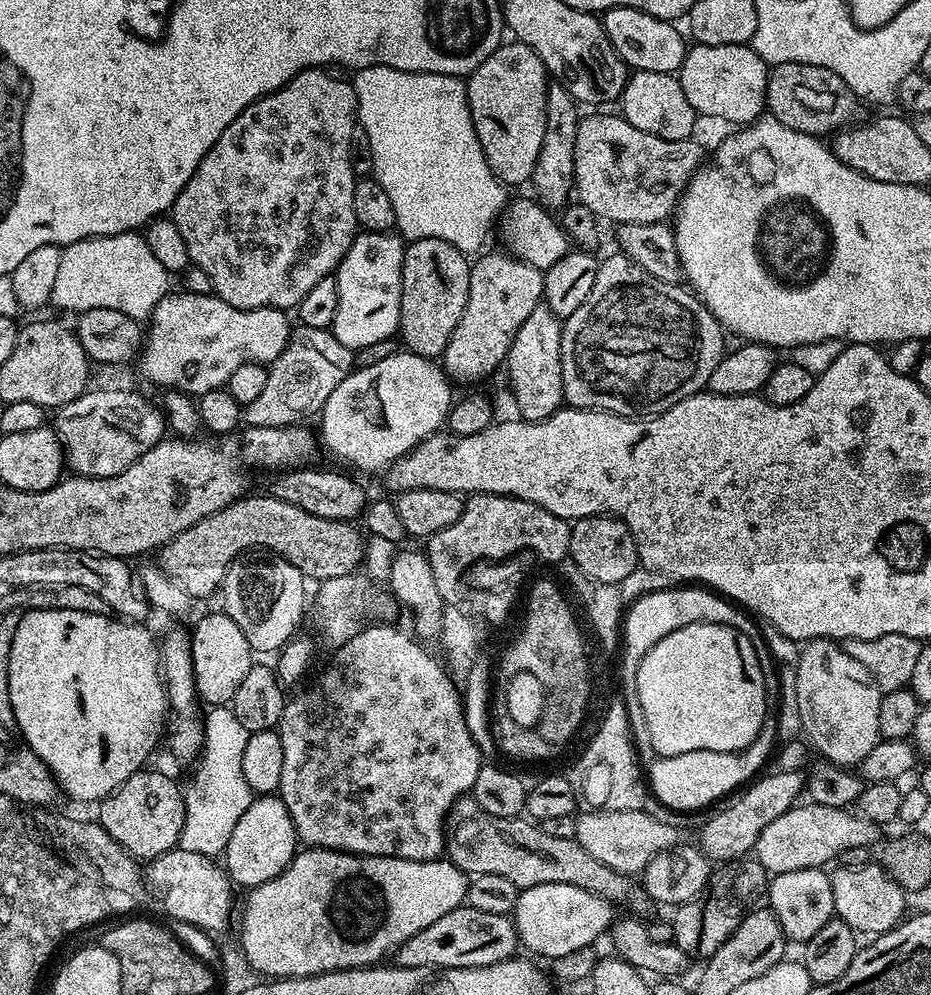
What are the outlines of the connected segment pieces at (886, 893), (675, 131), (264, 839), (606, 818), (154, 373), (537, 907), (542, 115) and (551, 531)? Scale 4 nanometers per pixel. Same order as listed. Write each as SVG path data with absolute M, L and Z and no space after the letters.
M869 862L866 866L858 866L857 868L840 866L837 869L837 872L831 873L834 913L842 922L849 924L855 933L872 932L871 934L879 934L890 932L901 920L905 919L904 899L906 899L906 893L904 888L898 886L898 882L894 882L894 878L888 876L888 873L880 867L879 863Z
M654 70L633 71L628 77L624 92L618 101L619 111L626 122L638 130L643 130L645 134L654 134L654 138L666 138L667 140L687 140L693 135L698 121L698 113L694 106L690 106L690 101L686 99L686 94L680 85L679 75L671 72L655 72Z
M257 795L246 814L238 818L238 826L234 826L234 834L230 834L230 842L224 847L222 864L233 885L241 884L241 889L247 890L282 874L297 851L294 822L279 795Z
M584 810L576 816L575 840L591 854L610 866L610 870L627 872L629 874L643 873L644 867L659 852L669 852L671 848L681 843L682 834L680 828L656 822L649 814L634 810L614 810L602 812L599 810Z
M183 290L173 291L171 294L164 296L158 302L158 306L153 310L150 323L146 328L144 337L144 346L138 357L138 365L140 364L140 372L152 384L161 384L161 389L175 390L178 392L187 392L193 398L199 398L202 394L206 394L215 388L223 388L228 383L230 374L234 374L234 370L238 370L238 366L243 364L262 364L270 365L278 358L278 354L282 354L282 350L288 345L288 337L290 335L290 323L283 311L278 308L255 308L254 310L238 310L234 306L230 306L226 302L219 300L214 294L211 296L203 296L202 294L194 294L193 292L185 292Z
M543 884L523 889L516 899L510 919L516 925L516 939L533 952L531 955L548 956L549 961L560 955L573 953L583 947L595 945L599 936L609 931L614 921L613 901L603 900L590 890L578 890L569 884Z
M519 42L501 43L500 47L467 77L468 109L482 142L482 154L500 183L527 185L534 174L542 137L546 134L546 90L548 69L530 46Z
M485 492L469 495L463 503L464 509L458 515L458 520L426 540L431 573L434 574L438 594L442 597L448 597L450 590L458 586L464 573L474 564L507 560L509 556L537 552L541 561L558 565L561 559L568 556L572 524L550 514L550 510L522 498Z

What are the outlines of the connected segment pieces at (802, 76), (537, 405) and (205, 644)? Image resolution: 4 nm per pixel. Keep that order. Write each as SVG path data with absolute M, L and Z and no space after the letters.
M786 62L769 71L767 111L775 120L782 122L782 126L790 126L796 132L817 138L827 137L827 132L835 134L853 123L856 107L858 101L850 86L846 86L838 74L822 66Z
M541 302L534 310L530 310L530 318L522 322L518 334L514 334L514 342L508 351L506 369L508 368L508 384L512 387L512 400L521 417L526 420L545 420L559 412L564 404L562 390L562 320L555 316L547 304Z
M224 611L208 612L200 621L196 628L191 629L192 633L192 657L194 658L194 682L196 683L197 697L208 706L228 706L231 705L234 694L238 694L238 686L246 679L246 674L250 674L254 663L254 653L250 642L246 642L246 634L238 630L238 622L234 622Z

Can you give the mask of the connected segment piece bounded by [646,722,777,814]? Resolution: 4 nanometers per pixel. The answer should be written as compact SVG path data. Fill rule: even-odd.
M766 722L758 738L754 738L754 742L750 742L750 746L746 746L741 752L698 750L696 752L696 784L653 784L654 765L651 763L646 768L646 780L650 785L652 795L666 807L675 809L677 813L689 814L688 812L694 811L695 808L704 808L707 804L722 799L723 796L731 797L737 790L743 789L761 771L759 768L767 760L769 763L774 752L774 745L777 743L775 740L776 732L772 729L772 724ZM772 743L774 743L773 748ZM732 791L734 792L731 794Z

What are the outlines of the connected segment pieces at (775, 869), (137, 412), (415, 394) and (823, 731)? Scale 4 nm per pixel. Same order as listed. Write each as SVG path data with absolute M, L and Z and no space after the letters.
M800 802L786 810L786 814L778 814L778 818L774 818L774 822L770 822L770 826L766 826L762 834L758 834L754 858L770 874L824 868L831 860L835 861L841 852L854 846L868 848L872 843L875 845L881 839L880 832L877 825L865 820L855 811Z
M100 388L89 390L74 398L74 402L64 404L55 413L54 427L64 447L64 459L67 467L78 476L94 478L110 478L114 474L122 474L126 466L138 462L146 450L150 450L166 436L166 421L159 411L152 409L152 404L144 396L136 392L123 392L120 388Z
M397 350L390 358L374 362L374 366L356 368L345 380L338 382L334 394L326 398L324 409L318 414L319 443L323 451L325 448L334 459L345 460L349 469L357 468L352 469L357 473L383 473L394 461L405 456L427 436L435 436L445 427L448 411L454 403L451 386L453 387L449 377L435 359L419 356L407 350Z
M814 639L801 647L798 681L792 694L796 697L794 705L800 709L803 733L811 747L815 751L817 749L825 761L850 768L859 765L879 743L881 735L878 730L878 715L883 693L866 666L862 662L855 662L837 641Z

